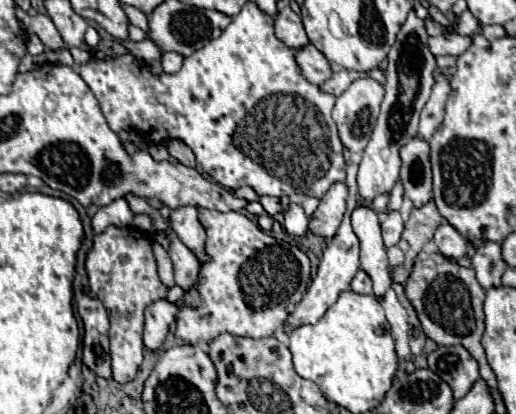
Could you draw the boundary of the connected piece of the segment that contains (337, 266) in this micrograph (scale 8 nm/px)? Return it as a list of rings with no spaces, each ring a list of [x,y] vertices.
[[[349,166],[347,168],[346,186],[348,187],[347,198],[347,210],[346,217],[338,229],[338,233],[334,235],[334,239],[330,239],[322,259],[320,259],[320,265],[318,265],[318,271],[316,271],[316,277],[312,279],[310,287],[306,289],[302,301],[296,305],[296,309],[286,317],[286,323],[284,323],[284,333],[290,333],[294,331],[294,327],[300,327],[300,325],[306,325],[306,323],[316,323],[330,305],[336,303],[338,295],[342,291],[348,291],[350,289],[350,281],[354,279],[356,271],[360,269],[360,259],[358,259],[358,253],[360,253],[360,243],[358,243],[358,237],[354,235],[352,231],[350,216],[358,203],[358,186],[357,186],[357,172],[358,166]]]

